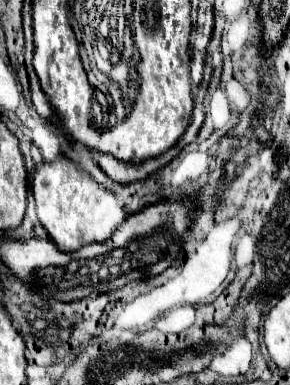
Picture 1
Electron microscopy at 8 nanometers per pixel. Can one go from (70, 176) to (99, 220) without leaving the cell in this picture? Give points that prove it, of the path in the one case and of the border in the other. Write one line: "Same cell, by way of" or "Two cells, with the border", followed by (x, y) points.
Same cell, by way of (92, 195)

